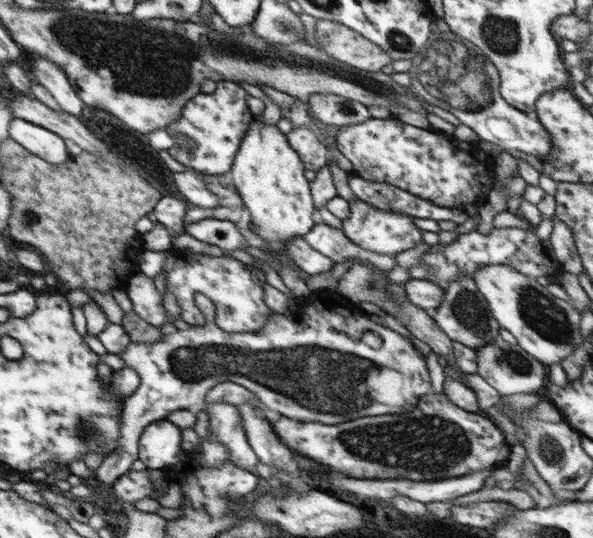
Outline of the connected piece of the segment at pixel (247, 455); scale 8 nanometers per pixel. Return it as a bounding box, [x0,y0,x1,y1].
[206,400,259,474]

